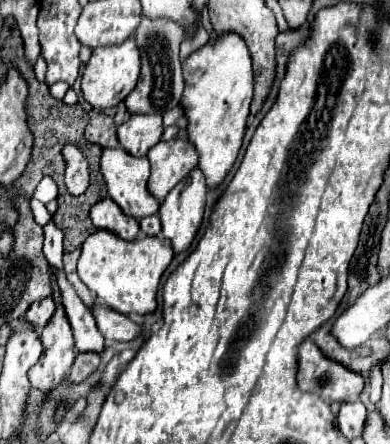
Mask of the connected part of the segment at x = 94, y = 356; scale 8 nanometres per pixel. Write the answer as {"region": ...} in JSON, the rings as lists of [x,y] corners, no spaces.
{"region":[[[78,353],[72,371],[68,373],[68,379],[72,383],[80,383],[84,381],[92,371],[96,371],[100,365],[100,355],[98,353]]]}

